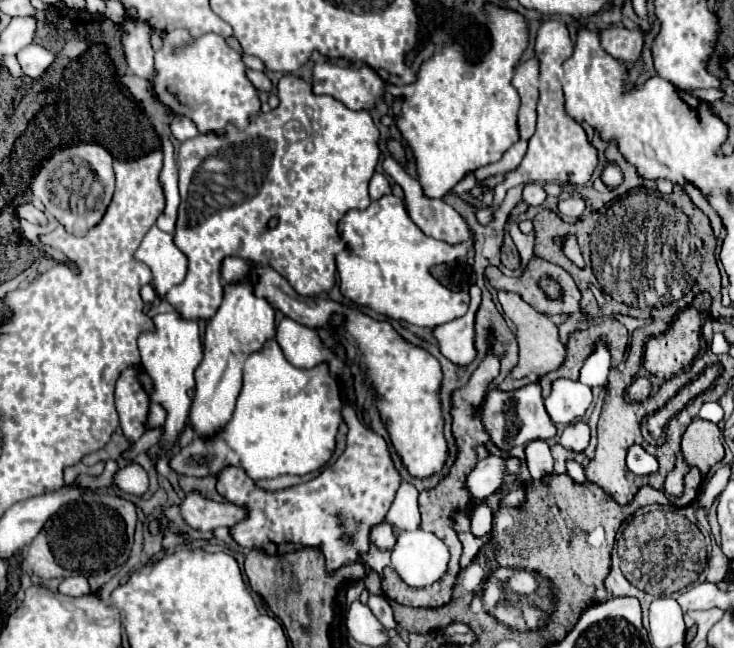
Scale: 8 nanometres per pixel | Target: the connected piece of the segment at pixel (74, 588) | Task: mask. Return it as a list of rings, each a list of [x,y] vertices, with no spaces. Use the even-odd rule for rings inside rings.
[[[76,575],[76,577],[66,577],[60,583],[58,591],[64,593],[64,595],[70,595],[70,597],[80,597],[80,595],[88,595],[90,593],[90,585],[88,585],[84,575]]]

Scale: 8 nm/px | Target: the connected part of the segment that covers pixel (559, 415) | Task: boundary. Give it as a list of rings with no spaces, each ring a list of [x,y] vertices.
[[[558,379],[554,381],[552,393],[544,403],[554,423],[576,423],[588,411],[592,403],[592,391],[580,381]]]

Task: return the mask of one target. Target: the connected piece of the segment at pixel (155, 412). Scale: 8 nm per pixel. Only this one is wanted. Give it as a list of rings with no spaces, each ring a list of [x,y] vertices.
[[[154,403],[154,405],[150,407],[150,411],[148,411],[148,417],[146,417],[146,429],[152,429],[152,427],[162,425],[164,419],[166,419],[166,411],[162,409],[162,405]]]

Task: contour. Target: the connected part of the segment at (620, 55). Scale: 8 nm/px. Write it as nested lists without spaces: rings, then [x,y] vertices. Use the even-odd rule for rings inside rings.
[[[616,27],[602,31],[604,49],[626,65],[632,65],[642,51],[642,33],[636,27]]]

